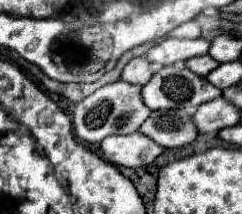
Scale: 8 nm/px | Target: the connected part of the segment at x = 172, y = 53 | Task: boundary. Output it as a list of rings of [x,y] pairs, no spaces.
[[[165,38],[159,44],[155,44],[147,52],[149,62],[159,62],[163,66],[175,64],[179,60],[189,60],[193,56],[207,54],[209,50],[209,40],[205,38],[195,38],[195,40],[179,40],[179,38]]]

